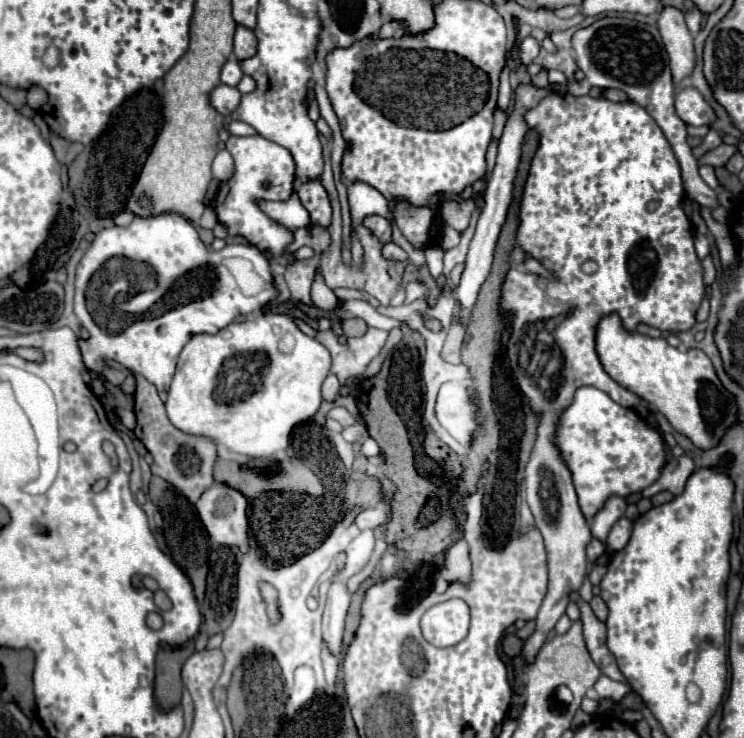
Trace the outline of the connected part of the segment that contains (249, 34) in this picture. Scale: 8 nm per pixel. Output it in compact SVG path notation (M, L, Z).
M237 27L235 31L235 57L237 59L247 59L253 57L257 51L257 39L255 33L249 27Z

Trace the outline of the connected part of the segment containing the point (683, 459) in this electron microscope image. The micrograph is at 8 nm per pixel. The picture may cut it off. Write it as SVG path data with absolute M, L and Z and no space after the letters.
M681 455L679 459L669 461L665 465L661 477L643 491L643 497L653 497L659 491L671 491L673 495L681 495L687 479L693 471L695 471L695 465L693 465L693 459L689 455Z

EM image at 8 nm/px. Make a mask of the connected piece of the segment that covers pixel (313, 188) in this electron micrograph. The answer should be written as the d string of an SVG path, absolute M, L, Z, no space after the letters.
M319 181L301 183L297 187L297 193L301 197L301 203L305 205L305 209L311 215L311 223L327 227L331 223L331 205L329 205L329 197L327 197L323 185Z

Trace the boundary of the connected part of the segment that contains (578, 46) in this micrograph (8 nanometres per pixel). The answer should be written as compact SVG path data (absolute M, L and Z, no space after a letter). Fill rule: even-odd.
M603 17L595 21L589 27L579 29L573 35L573 49L577 53L577 67L585 73L583 81L571 81L567 85L567 93L581 97L591 91L591 87L599 89L621 89L627 93L627 97L635 103L639 103L661 127L665 133L665 139L673 147L673 153L681 165L681 177L683 187L689 199L697 201L699 205L715 207L717 205L717 193L705 185L705 181L699 177L699 165L697 159L691 153L691 147L687 143L687 125L679 119L675 113L675 89L671 81L669 59L663 51L663 41L659 35L659 29L653 25L645 25L633 19L623 17Z

